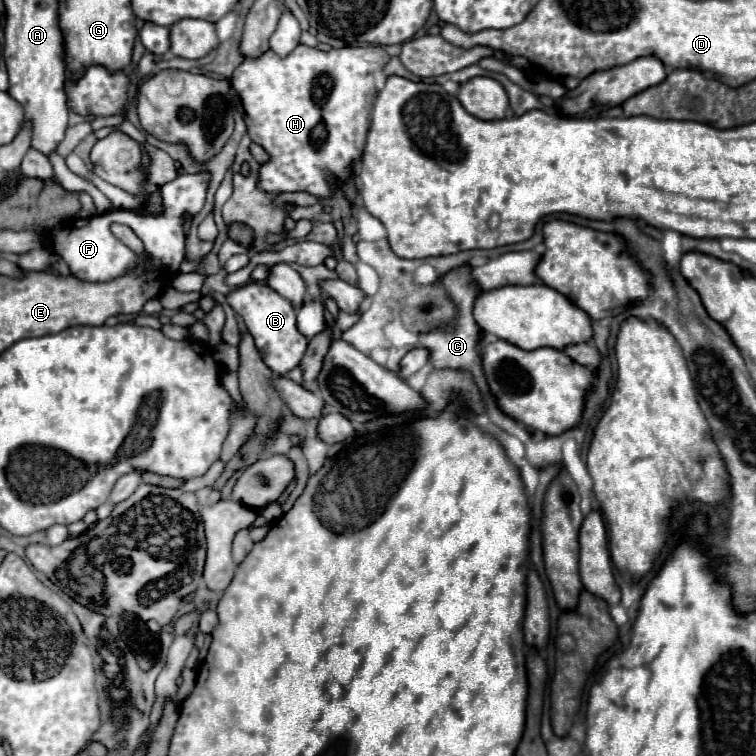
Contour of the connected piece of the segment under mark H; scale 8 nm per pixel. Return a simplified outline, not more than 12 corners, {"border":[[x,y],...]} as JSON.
{"border":[[380,46],[246,58],[262,190],[326,198],[362,156]]}

